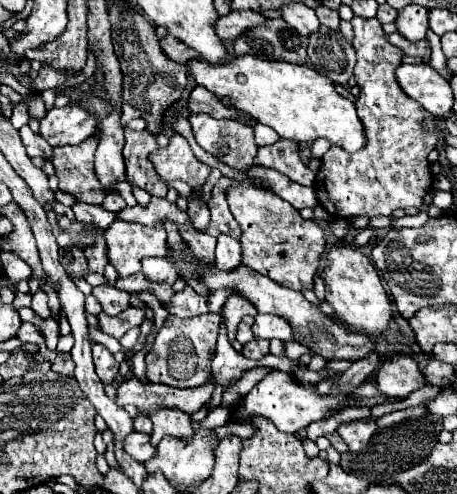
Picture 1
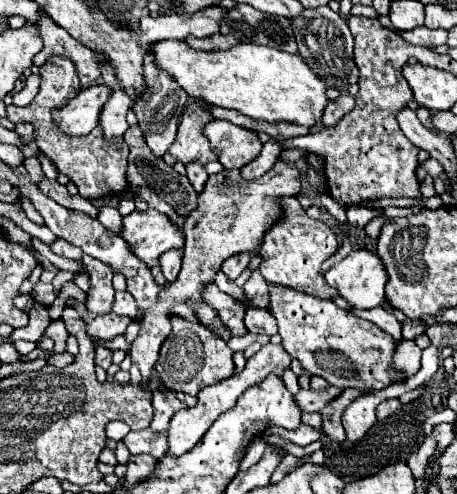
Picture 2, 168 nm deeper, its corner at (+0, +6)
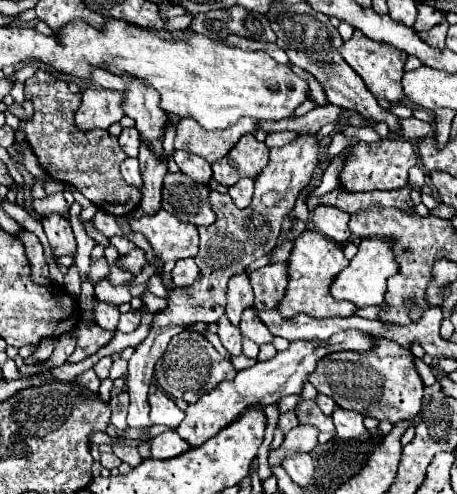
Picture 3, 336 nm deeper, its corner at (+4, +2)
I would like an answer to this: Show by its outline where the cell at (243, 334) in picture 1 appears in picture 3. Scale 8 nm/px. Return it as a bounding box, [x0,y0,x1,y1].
[217,315,241,355]

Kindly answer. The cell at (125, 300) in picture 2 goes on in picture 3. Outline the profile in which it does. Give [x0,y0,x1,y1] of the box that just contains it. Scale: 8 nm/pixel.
[117,311,141,333]

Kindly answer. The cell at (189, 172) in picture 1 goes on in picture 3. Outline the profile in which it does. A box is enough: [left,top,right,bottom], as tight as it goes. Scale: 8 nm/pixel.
[175,117,257,163]

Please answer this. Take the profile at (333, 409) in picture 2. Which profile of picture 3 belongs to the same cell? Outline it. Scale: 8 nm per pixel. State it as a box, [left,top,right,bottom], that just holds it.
[297,401,335,433]

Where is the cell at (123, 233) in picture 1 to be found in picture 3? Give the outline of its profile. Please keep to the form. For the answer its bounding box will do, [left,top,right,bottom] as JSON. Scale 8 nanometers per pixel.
[131,209,197,283]

